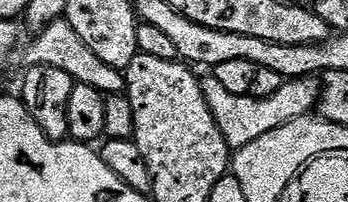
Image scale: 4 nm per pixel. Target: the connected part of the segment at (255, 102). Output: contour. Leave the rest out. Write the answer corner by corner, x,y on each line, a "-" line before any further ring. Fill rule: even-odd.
214,75
204,76
201,84
205,103
232,151
253,143
253,139
261,139
261,135
269,135
269,131
277,131
277,127
285,127
285,123
293,123
293,119
308,116
319,104
320,82
310,77
284,80
278,91
264,97
233,95
225,86
217,83

